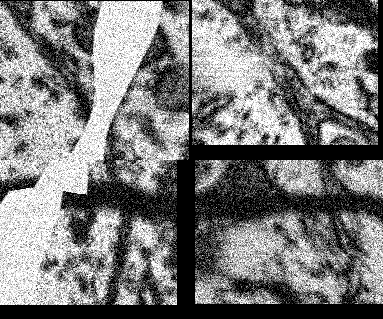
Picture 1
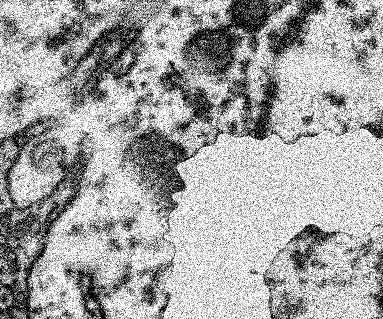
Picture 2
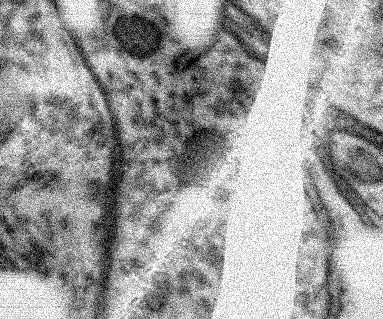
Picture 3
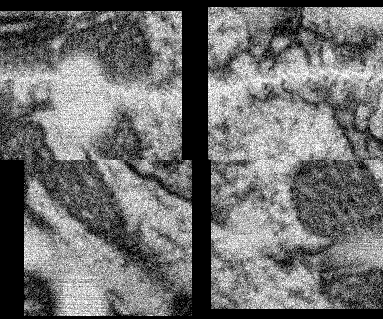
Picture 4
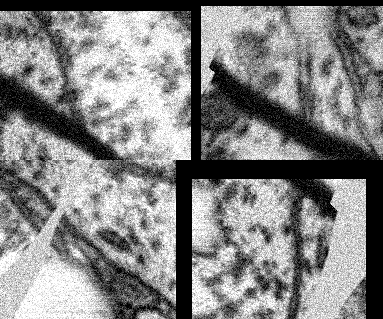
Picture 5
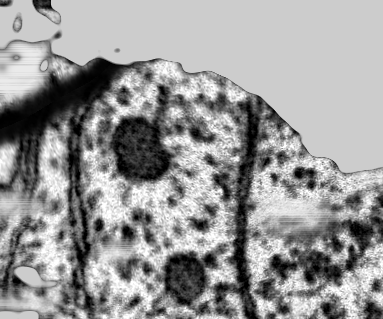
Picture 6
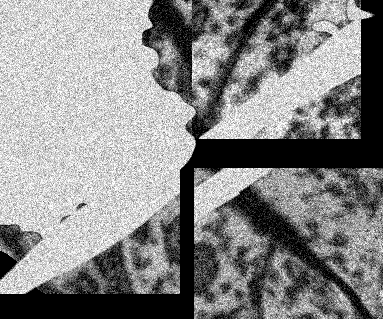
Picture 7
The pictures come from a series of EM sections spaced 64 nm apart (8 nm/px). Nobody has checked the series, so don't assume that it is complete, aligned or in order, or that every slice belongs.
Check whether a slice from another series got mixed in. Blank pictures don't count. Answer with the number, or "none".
4

